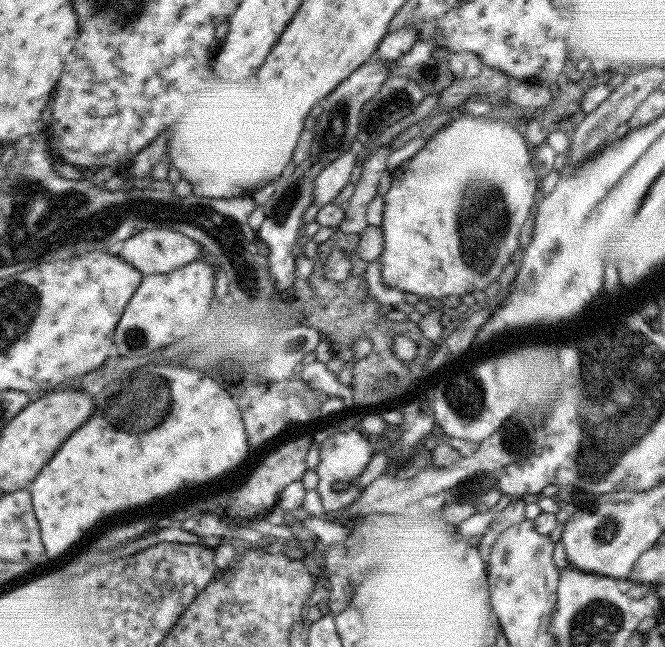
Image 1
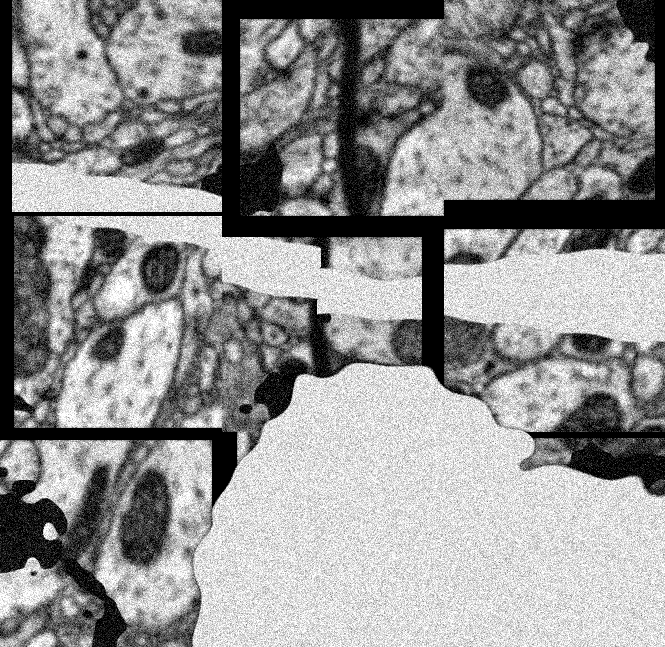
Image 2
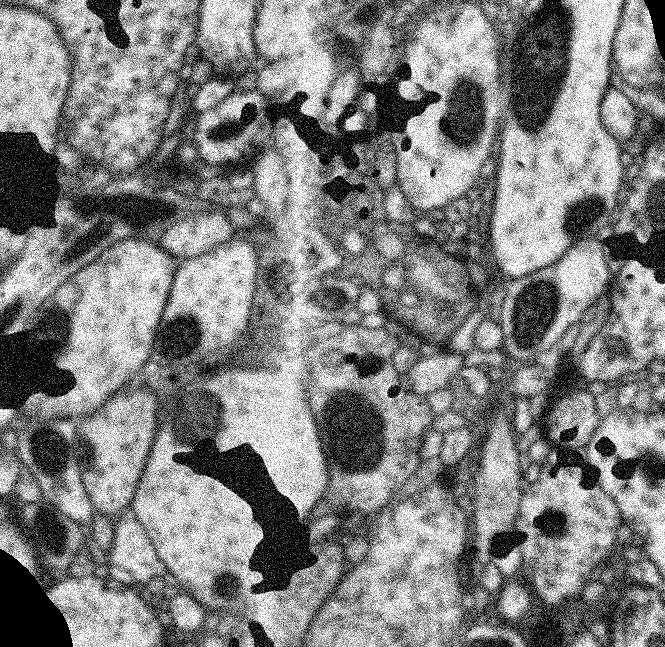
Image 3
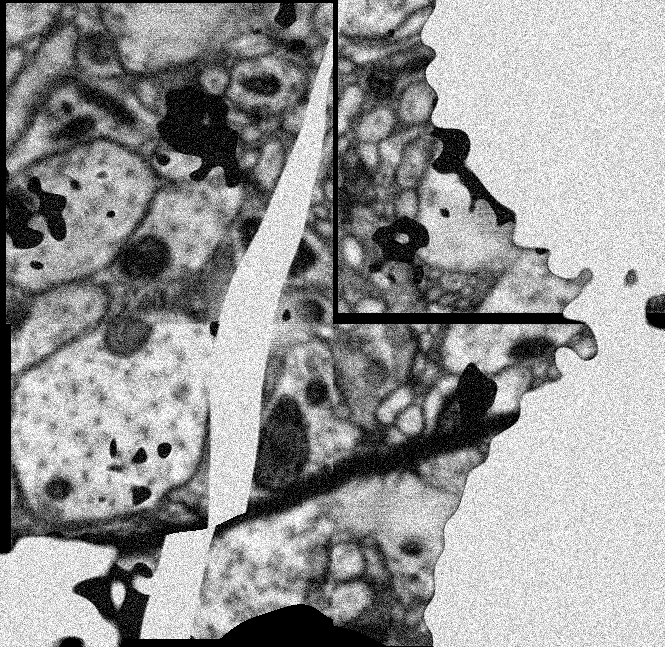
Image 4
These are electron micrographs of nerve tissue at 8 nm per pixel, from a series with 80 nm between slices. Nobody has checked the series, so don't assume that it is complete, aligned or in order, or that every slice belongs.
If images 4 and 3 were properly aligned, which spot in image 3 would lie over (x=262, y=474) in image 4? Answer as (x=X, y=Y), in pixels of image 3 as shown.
(x=347, y=459)

